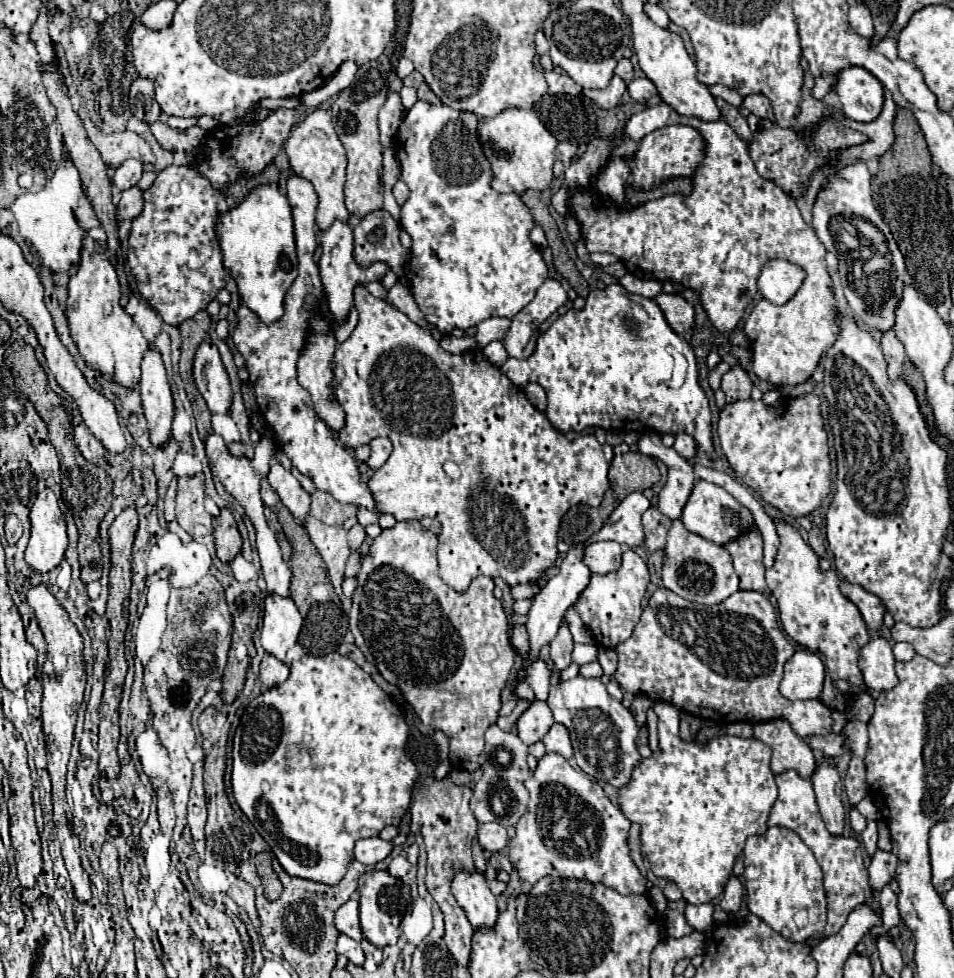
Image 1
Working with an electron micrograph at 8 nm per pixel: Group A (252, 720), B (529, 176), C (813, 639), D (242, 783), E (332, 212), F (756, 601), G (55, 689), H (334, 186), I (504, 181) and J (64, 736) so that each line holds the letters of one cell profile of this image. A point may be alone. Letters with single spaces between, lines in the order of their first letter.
A D
B I
C
E H
F
G J

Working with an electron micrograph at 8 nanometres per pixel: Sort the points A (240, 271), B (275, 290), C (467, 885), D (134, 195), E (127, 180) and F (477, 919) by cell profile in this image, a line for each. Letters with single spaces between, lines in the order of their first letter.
A B
C F
D
E

